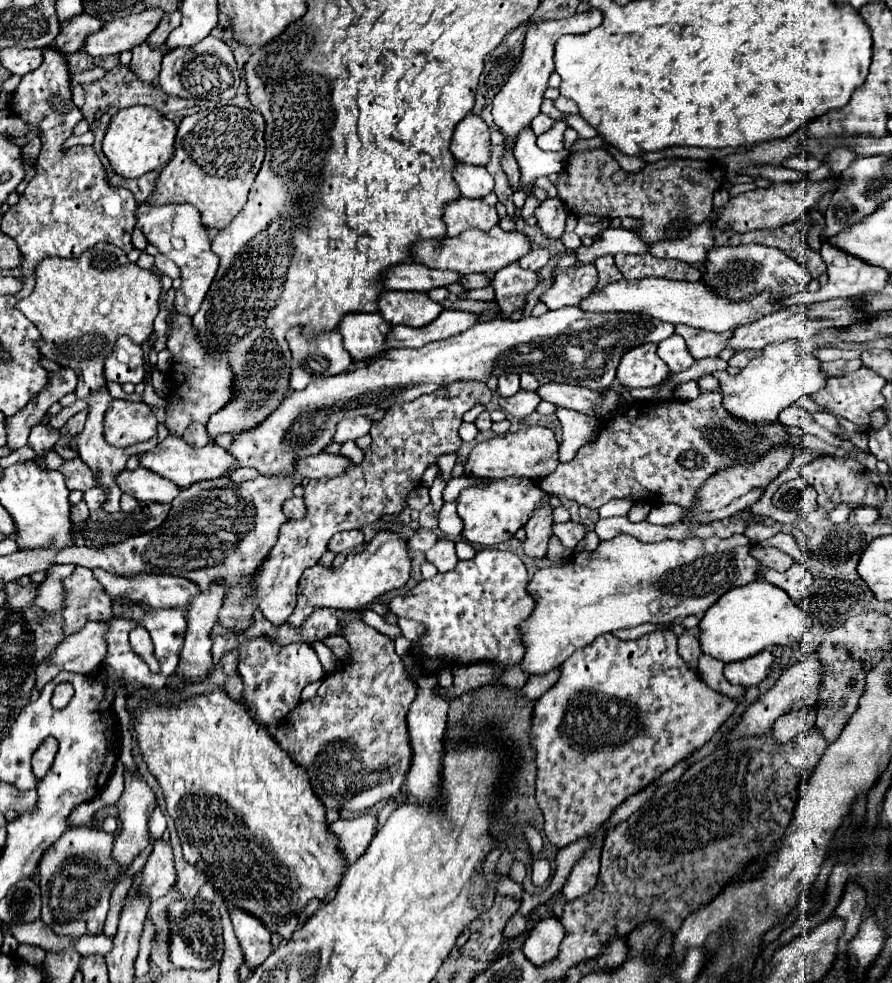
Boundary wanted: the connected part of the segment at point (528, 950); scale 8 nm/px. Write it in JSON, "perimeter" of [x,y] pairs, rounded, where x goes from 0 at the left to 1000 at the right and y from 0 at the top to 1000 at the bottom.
{"perimeter":[[[608,934],[592,950],[585,968],[599,981],[608,983],[626,973],[626,962],[632,954],[632,944],[626,934]]]}

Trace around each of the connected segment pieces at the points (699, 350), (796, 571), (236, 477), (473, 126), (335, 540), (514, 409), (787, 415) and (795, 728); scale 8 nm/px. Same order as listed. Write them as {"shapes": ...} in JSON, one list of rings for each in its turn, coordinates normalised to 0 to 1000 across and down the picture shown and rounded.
{"shapes":[[[[760,330],[758,340],[762,340],[769,346],[769,352],[774,356],[774,360],[785,366],[785,364],[794,364],[794,362],[805,362],[816,348],[816,342],[821,342],[821,338],[791,338],[791,336],[780,336],[780,334],[771,334]]],[[[890,572],[881,582],[868,582],[868,580],[861,580],[857,584],[857,590],[877,598],[890,612],[895,612],[899,608],[899,604],[904,602],[904,598],[913,592],[910,584],[895,572]]],[[[269,476],[265,480],[258,482],[260,490],[274,490],[274,488],[285,488],[289,484],[289,480],[285,476]]],[[[525,116],[509,132],[504,155],[511,163],[545,169],[549,163],[549,130],[545,124],[534,116]]],[[[390,539],[390,541],[381,541],[377,545],[372,545],[372,549],[368,551],[368,560],[379,564],[388,557],[397,557],[397,555],[406,555],[408,551],[408,543],[404,539]]],[[[583,397],[578,399],[578,403],[572,405],[561,405],[561,415],[567,421],[581,423],[581,425],[590,425],[594,421],[601,419],[601,413],[605,409],[605,403],[601,399],[592,399],[592,397]]],[[[888,411],[888,413],[883,413],[879,419],[874,419],[872,429],[874,429],[877,433],[892,433],[892,435],[899,435],[904,442],[917,444],[917,446],[922,446],[924,450],[928,450],[928,452],[933,452],[933,454],[939,454],[939,456],[948,456],[948,458],[953,458],[953,456],[957,454],[955,450],[937,448],[935,442],[933,442],[930,437],[922,435],[919,431],[915,431],[915,427],[910,425],[910,421],[908,421],[906,417],[901,417],[901,415],[892,413],[892,411]]],[[[899,720],[899,722],[890,722],[886,726],[879,726],[877,730],[870,732],[868,737],[868,753],[879,757],[886,755],[892,747],[904,745],[908,741],[913,741],[913,732],[915,730],[915,722],[913,720]]]]}

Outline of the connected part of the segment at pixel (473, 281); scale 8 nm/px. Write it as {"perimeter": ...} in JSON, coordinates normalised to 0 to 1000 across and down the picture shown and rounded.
{"perimeter":[[[522,279],[522,281],[518,281],[518,287],[513,287],[513,289],[527,295],[527,293],[543,293],[547,287],[545,287],[543,279]]]}

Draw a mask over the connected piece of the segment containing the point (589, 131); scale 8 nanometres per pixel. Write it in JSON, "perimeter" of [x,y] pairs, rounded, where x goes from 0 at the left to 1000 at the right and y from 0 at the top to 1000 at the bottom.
{"perimeter":[[[643,117],[643,129],[640,130],[643,130],[649,136],[648,139],[652,141],[660,141],[670,137],[669,133],[649,117]]]}

